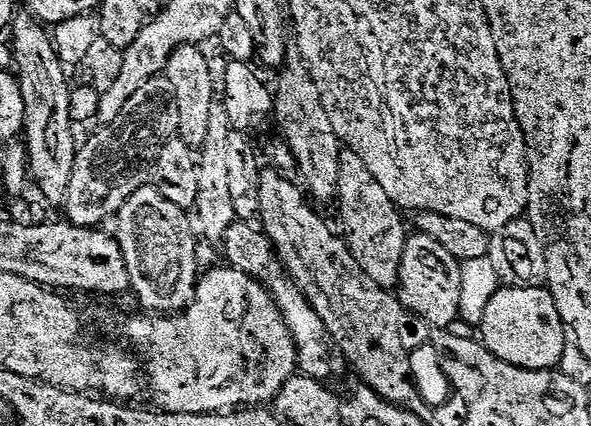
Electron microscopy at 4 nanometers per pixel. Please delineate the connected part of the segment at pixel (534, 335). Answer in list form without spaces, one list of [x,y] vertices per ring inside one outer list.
[[[501,287],[491,298],[480,325],[487,350],[505,362],[526,370],[555,369],[566,350],[568,332],[562,322],[555,298],[549,289],[512,289]]]

